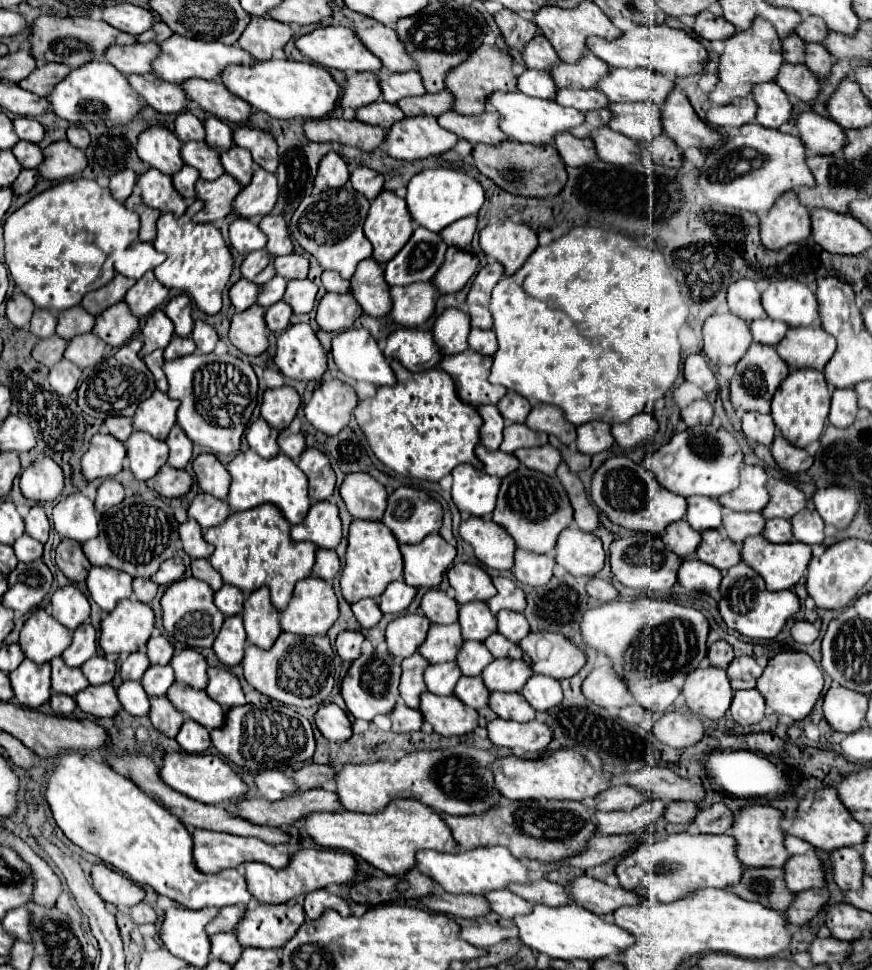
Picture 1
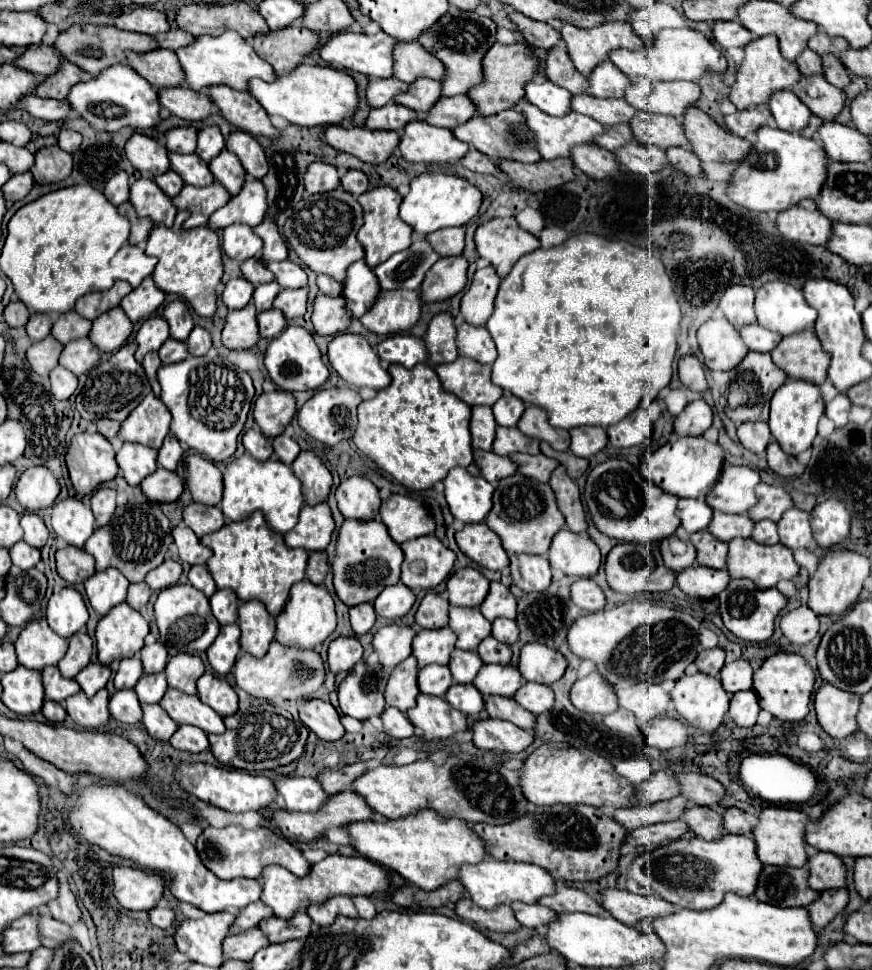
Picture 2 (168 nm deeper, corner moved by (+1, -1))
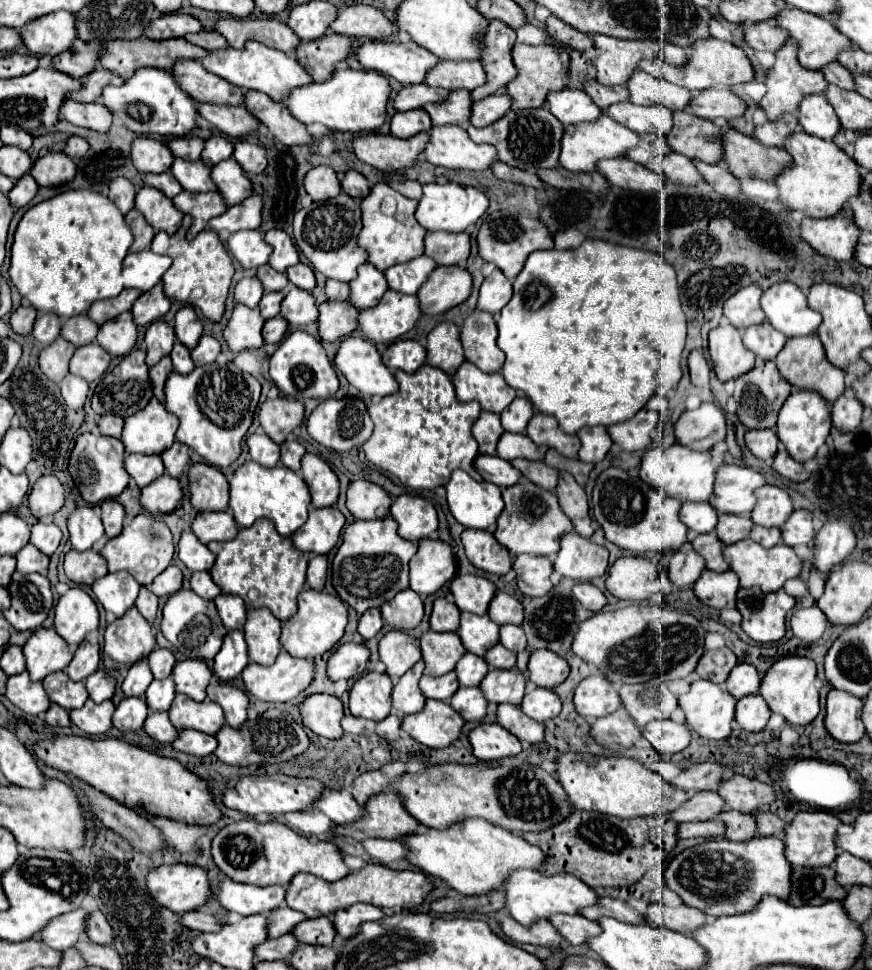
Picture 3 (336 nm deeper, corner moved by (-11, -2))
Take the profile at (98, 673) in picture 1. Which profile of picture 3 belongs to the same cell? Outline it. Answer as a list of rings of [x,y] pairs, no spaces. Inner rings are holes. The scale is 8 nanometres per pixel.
[[[98,669],[96,673],[92,673],[86,679],[86,689],[88,689],[90,699],[94,703],[102,703],[106,699],[112,699],[114,687],[116,687],[116,679],[112,675],[108,675],[106,671],[102,671],[102,669]]]

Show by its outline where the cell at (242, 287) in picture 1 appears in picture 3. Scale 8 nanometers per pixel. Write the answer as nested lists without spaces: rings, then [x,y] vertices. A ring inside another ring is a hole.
[[[256,277],[242,279],[234,289],[236,303],[242,303],[246,307],[256,307],[260,303],[262,295],[264,295],[264,287],[260,285],[260,281]]]

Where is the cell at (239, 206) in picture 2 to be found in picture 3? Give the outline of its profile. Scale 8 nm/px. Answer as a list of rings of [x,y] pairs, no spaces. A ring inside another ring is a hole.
[[[254,193],[240,205],[230,207],[224,215],[216,217],[210,221],[212,231],[240,231],[240,229],[258,229],[262,223],[262,207],[264,207],[264,197]]]

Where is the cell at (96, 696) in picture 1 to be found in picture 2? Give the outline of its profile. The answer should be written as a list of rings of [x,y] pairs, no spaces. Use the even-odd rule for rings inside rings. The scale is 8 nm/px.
[[[100,690],[96,696],[88,698],[84,692],[70,696],[66,702],[66,712],[74,720],[76,726],[84,730],[94,730],[110,720],[108,712],[108,692]]]

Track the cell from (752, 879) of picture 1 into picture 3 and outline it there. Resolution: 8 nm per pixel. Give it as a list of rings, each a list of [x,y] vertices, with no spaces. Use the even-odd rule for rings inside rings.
[[[792,867],[790,905],[824,905],[826,901],[842,901],[846,889],[834,879],[834,867]]]

